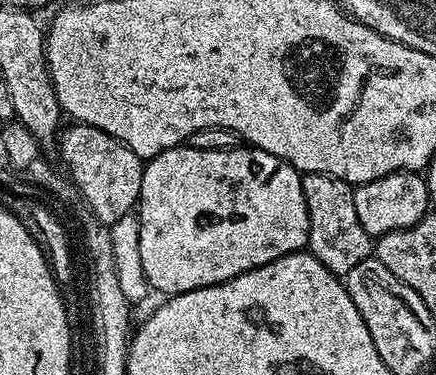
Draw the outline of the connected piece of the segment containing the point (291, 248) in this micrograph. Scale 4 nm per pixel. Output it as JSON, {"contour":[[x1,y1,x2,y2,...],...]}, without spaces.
{"contour":[[192,146,169,148,154,156,143,167,141,179,141,198,139,201,139,254,143,257,143,270,149,279,150,289,154,293,165,292,166,297,178,296,181,292,199,290,207,286,215,286,235,278,239,274,247,274,259,266,267,266,267,262,275,262,292,252,302,251,309,243,309,219,307,218,307,202,303,198,301,185,302,173,275,154,267,154,252,146,228,148,227,150,199,150]]}

